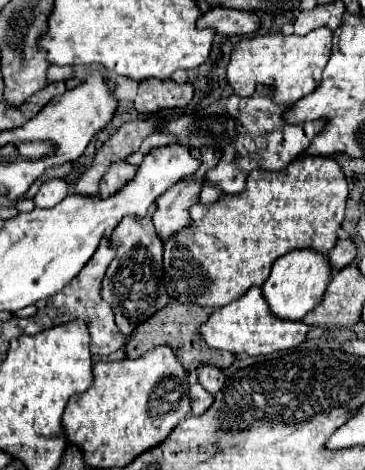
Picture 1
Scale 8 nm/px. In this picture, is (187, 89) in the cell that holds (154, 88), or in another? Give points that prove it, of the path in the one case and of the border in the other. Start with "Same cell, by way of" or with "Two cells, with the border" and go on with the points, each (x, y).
Same cell, by way of (171, 86)

